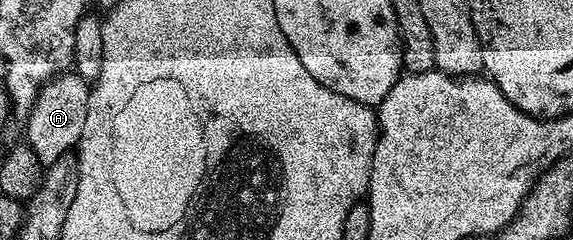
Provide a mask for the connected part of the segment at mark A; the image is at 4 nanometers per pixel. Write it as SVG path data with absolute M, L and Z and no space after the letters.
M64 72L52 78L40 90L37 100L31 105L25 118L27 121L25 142L44 167L52 166L58 158L72 153L78 147L79 137L87 119L88 97L88 83L74 72Z

